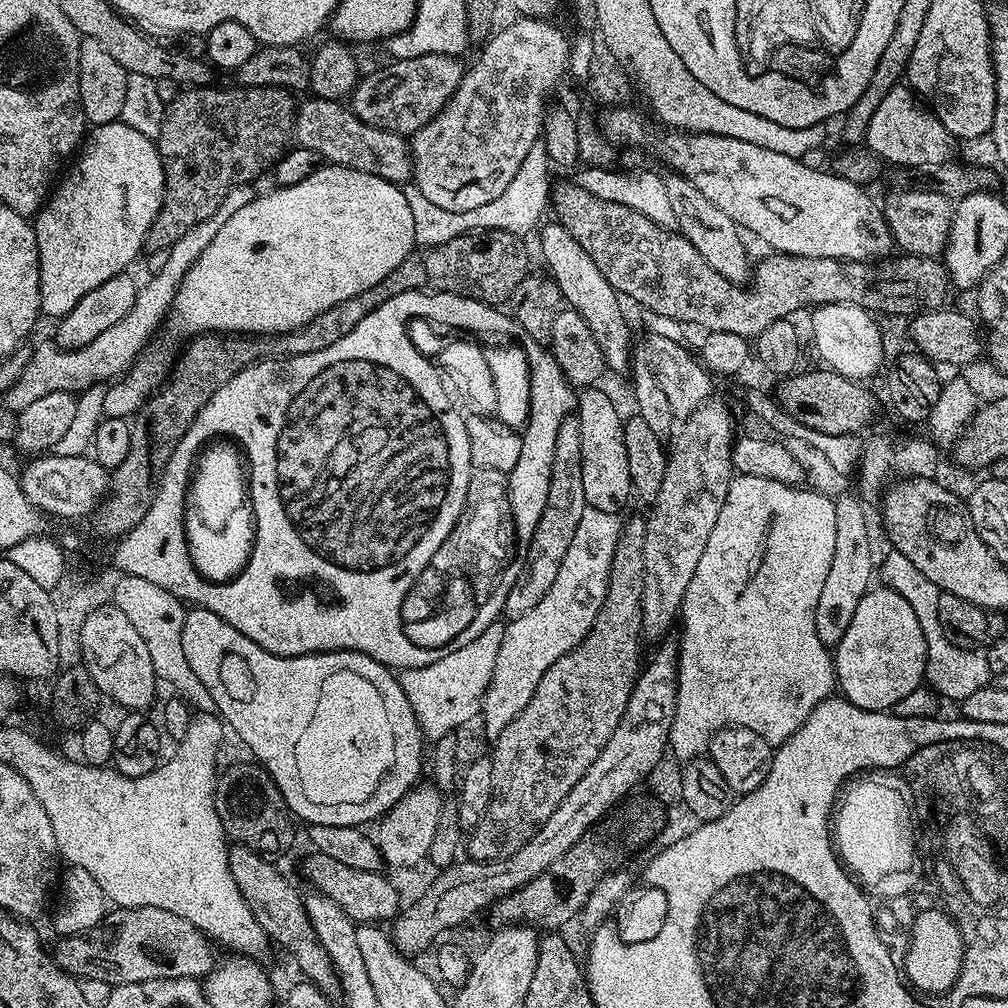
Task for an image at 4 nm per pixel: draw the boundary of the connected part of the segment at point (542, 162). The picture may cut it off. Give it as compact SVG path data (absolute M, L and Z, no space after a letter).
M540 137L535 140L533 146L530 146L530 151L526 154L525 161L519 166L518 172L514 174L514 180L510 182L510 185L506 186L506 189L502 190L502 193L494 198L493 201L486 202L485 205L478 206L475 210L466 210L462 212L445 210L442 206L437 206L434 202L427 201L414 182L401 185L406 197L406 202L409 203L410 214L413 215L414 236L417 247L429 248L430 246L438 246L445 242L450 242L453 238L460 237L462 233L488 231L490 229L514 233L515 236L521 238L527 237L526 234L530 233L532 230L533 232L535 231L535 228L539 225L538 220L541 218L545 208L547 210L549 207L552 193L550 170L552 171L552 163L546 150L546 142Z

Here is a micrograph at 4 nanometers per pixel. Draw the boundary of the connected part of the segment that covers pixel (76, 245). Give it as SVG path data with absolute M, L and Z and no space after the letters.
M119 122L95 125L87 133L75 160L71 167L67 169L67 172L69 171L68 177L64 181L61 179L53 187L48 199L44 201L44 207L34 217L38 262L40 263L40 310L45 317L53 316L53 318L59 318L70 314L70 310L74 310L74 306L78 306L78 302L82 302L82 298L86 298L86 294L90 294L90 290L94 290L94 286L102 286L102 282L114 278L120 272L128 272L131 269L131 264L136 260L136 255L141 255L146 234L150 230L150 226L164 201L164 171L160 161L160 151L156 148L153 141L146 138L146 134L138 134L138 130L130 130L130 126Z

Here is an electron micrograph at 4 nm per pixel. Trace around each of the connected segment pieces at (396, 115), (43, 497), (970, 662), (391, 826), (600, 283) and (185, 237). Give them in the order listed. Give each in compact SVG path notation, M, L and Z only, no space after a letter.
M440 54L391 61L386 68L361 77L349 97L349 107L367 125L411 136L441 112L461 84L466 70L460 62L457 57Z
M40 454L24 468L24 473L19 473L18 479L22 494L36 507L43 512L45 517L61 516L64 520L76 520L79 516L91 517L95 513L99 503L104 499L110 488L109 469L103 468L91 455L82 456L58 456L55 454Z
M888 550L884 556L884 561L878 564L878 580L885 588L892 588L906 602L910 602L910 607L914 609L915 616L918 617L918 626L922 626L922 634L926 638L926 670L924 678L927 687L932 687L940 696L945 696L948 700L959 702L964 700L969 694L974 694L974 690L982 690L993 679L989 663L983 651L975 647L964 648L956 645L943 632L942 623L938 616L938 600L941 594L940 588L906 558L906 554L895 550Z
M417 783L397 804L384 813L375 825L374 839L385 865L392 868L412 868L429 859L431 843L438 825L442 795L432 783Z
M559 222L551 223L546 226L544 224L538 232L540 252L544 255L543 267L547 275L552 277L552 281L563 294L564 304L571 311L582 314L586 326L590 326L590 334L594 334L594 339L598 341L598 350L602 350L606 367L627 373L634 363L632 332L628 329L628 320L624 317L623 306L620 305L620 293L612 289L606 278L602 278L602 270L598 270L598 266L594 266L590 259L590 254L586 254L586 250L582 250L582 246L574 242L570 230L563 228Z
M239 184L237 188L231 188L224 195L224 200L218 206L218 210L214 210L214 214L210 214L210 218L206 218L204 222L198 222L198 226L186 230L186 234L182 234L178 238L178 242L174 242L172 248L168 249L167 261L162 270L149 275L148 281L145 284L143 281L137 287L134 306L130 306L126 318L121 318L115 326L110 326L110 330L98 334L98 338L94 338L94 342L81 348L62 348L55 342L38 345L33 350L32 357L25 362L20 377L8 388L6 403L9 410L15 413L21 412L26 410L26 406L30 406L30 402L43 398L45 394L55 392L79 394L85 388L112 382L124 376L136 363L137 357L149 347L148 339L155 334L156 327L159 324L161 327L165 323L178 286L182 282L182 278L186 278L186 274L192 263L198 258L198 254L202 254L202 250L206 250L206 246L210 244L214 234L218 234L218 230L226 224L227 219L233 214L238 214L238 210L242 210L242 206L246 206L246 202L250 202L256 195L251 184Z

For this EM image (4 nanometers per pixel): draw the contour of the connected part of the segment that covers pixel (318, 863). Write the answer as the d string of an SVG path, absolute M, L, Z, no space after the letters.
M313 851L312 856L304 860L304 876L313 884L317 893L324 895L331 902L337 904L342 911L357 925L376 924L391 921L402 907L400 896L396 888L384 877L383 871L354 870L354 866L346 866L330 858L330 854Z

